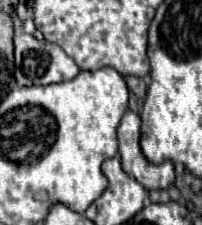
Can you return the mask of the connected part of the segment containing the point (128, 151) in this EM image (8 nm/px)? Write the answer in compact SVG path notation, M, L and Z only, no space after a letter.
M127 111L117 129L121 167L129 177L133 177L137 183L141 183L147 191L167 189L175 181L173 163L171 161L165 161L161 165L149 163L143 157L141 147L139 147L139 129L141 129L139 115Z

